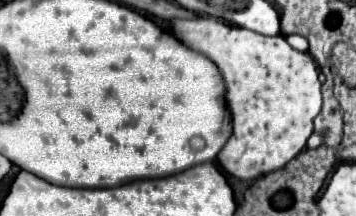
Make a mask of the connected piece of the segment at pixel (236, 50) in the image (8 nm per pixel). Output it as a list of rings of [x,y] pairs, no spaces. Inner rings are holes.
[[[209,16],[193,20],[173,20],[173,32],[191,50],[197,50],[213,60],[223,72],[227,84],[227,106],[233,114],[233,136],[227,140],[217,156],[223,170],[241,180],[255,180],[263,174],[283,168],[305,148],[309,136],[313,134],[313,120],[321,112],[319,70],[311,54],[291,48],[283,36],[263,36]]]

